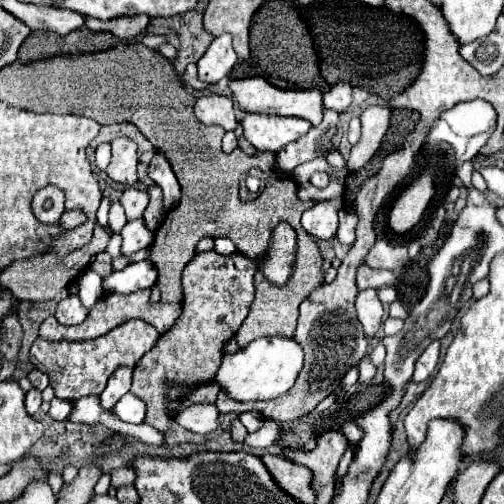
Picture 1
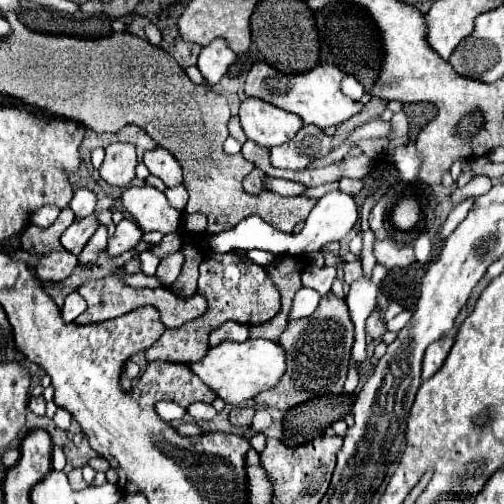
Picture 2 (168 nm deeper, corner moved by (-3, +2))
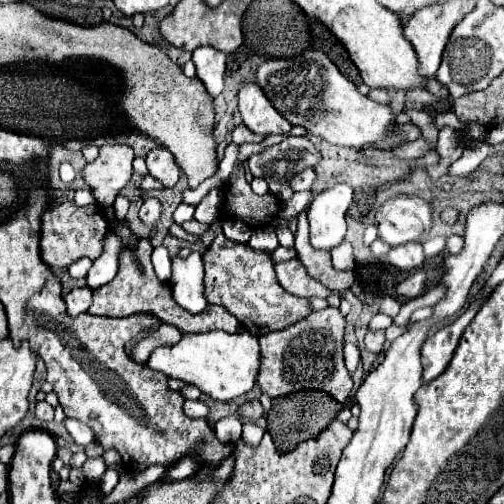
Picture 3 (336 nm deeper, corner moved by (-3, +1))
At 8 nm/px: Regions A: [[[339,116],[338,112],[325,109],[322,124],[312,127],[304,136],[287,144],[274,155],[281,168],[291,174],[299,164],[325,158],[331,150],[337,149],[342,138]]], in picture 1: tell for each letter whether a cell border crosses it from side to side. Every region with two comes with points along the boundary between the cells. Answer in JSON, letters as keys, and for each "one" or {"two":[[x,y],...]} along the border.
{"A":"one"}

